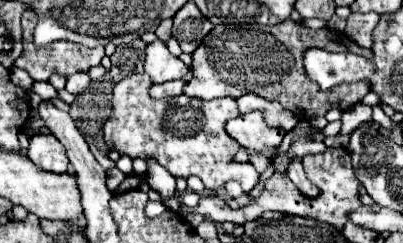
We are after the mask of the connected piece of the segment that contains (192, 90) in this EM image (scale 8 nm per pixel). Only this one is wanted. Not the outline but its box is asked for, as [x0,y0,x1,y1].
[184,20,370,120]

